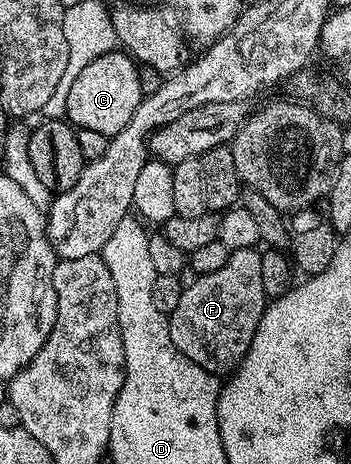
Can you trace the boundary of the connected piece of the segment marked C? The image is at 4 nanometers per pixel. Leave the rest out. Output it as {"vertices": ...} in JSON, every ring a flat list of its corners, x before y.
{"vertices":[[117,48,111,50,108,54,91,58,83,64,81,71,76,75,73,86,70,87,70,96,66,96,66,118,67,121,79,129,90,128,94,132,102,132,113,136,121,132,122,128,126,128,141,97,140,66,131,54]]}

